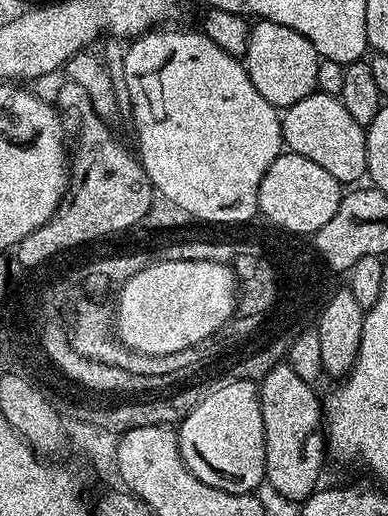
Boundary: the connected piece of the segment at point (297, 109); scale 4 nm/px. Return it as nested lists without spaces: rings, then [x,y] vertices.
[[[319,91],[284,109],[281,116],[284,147],[303,158],[311,158],[315,166],[323,166],[323,170],[327,170],[327,174],[331,174],[331,178],[343,186],[353,186],[366,179],[369,167],[365,133],[363,125],[347,114],[347,106],[343,106],[340,98]]]

